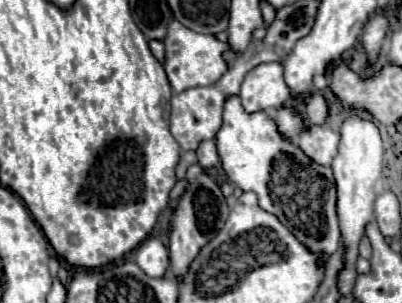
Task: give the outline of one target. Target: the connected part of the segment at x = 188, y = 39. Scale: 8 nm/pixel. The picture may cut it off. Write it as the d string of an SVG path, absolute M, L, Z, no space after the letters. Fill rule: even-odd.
M172 20L168 24L168 34L164 38L166 46L166 62L164 70L168 74L168 80L172 84L174 92L182 92L194 86L208 86L214 84L226 70L228 62L224 60L224 52L228 52L230 44L220 42L216 36L204 36L198 32L192 32L190 28L184 28L178 20Z

